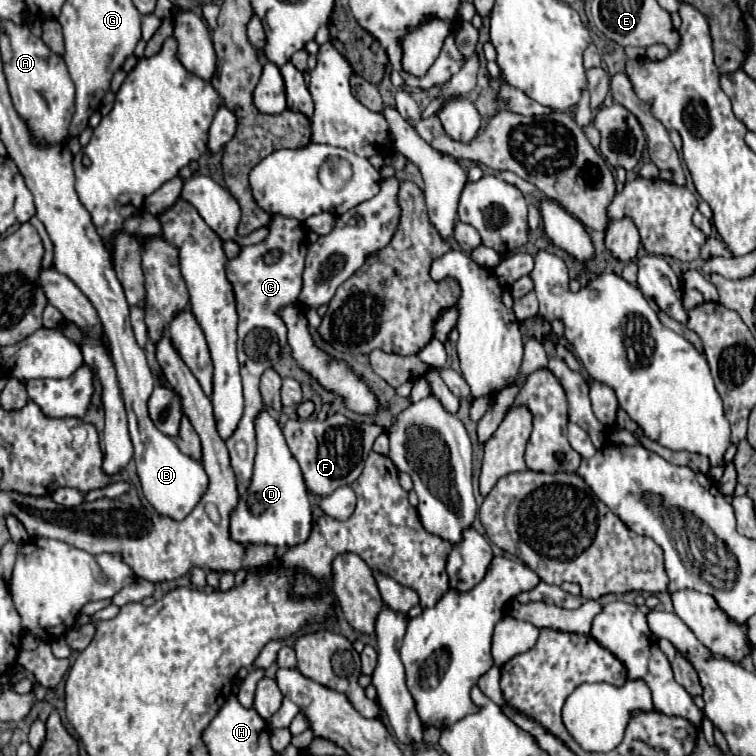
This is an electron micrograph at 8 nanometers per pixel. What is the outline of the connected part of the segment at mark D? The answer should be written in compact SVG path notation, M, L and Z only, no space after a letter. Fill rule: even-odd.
M262 408L254 420L256 426L256 462L248 492L230 514L230 538L238 544L268 544L278 550L302 544L312 530L310 494L300 476L292 452L286 446L280 424Z

